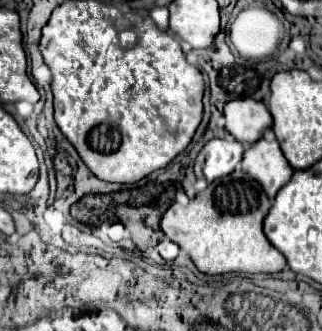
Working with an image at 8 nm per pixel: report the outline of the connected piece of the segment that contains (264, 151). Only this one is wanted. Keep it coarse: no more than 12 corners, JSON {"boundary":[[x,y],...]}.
{"boundary":[[278,141],[252,143],[242,169],[270,199],[294,173]]}

